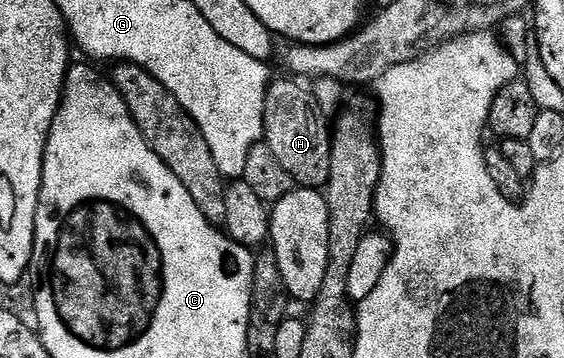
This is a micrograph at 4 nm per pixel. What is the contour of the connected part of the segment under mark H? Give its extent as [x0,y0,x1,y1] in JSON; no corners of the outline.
[263,78,332,190]

